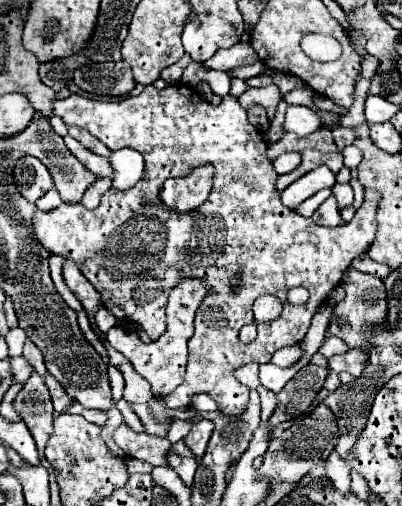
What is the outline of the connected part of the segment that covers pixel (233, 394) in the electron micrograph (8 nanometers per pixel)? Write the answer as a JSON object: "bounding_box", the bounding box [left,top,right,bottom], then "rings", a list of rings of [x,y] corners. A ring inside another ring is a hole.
{"bounding_box":[34,84,381,416],"rings":[[[180,84],[168,86],[164,90],[146,86],[138,96],[130,96],[118,102],[100,102],[76,94],[66,100],[54,100],[52,114],[60,116],[66,126],[88,130],[110,150],[138,150],[144,156],[146,168],[142,180],[130,190],[108,190],[96,210],[86,210],[82,204],[62,204],[52,212],[36,212],[34,232],[46,250],[70,258],[80,266],[80,272],[100,292],[102,304],[118,320],[140,324],[152,340],[160,338],[164,332],[164,306],[168,302],[170,290],[182,278],[202,278],[202,282],[212,291],[204,298],[195,315],[194,336],[188,340],[188,372],[178,390],[164,398],[164,402],[168,408],[180,408],[188,406],[194,394],[206,392],[214,398],[220,412],[238,416],[246,410],[248,388],[234,378],[234,370],[248,362],[269,363],[276,350],[284,346],[296,346],[304,340],[312,316],[318,312],[328,294],[338,286],[344,270],[350,268],[350,262],[356,256],[364,254],[372,246],[378,230],[376,211],[381,196],[374,190],[365,190],[364,202],[356,211],[354,220],[344,226],[324,228],[314,224],[312,218],[302,218],[294,210],[282,206],[280,192],[276,190],[278,174],[266,156],[268,144],[264,142],[264,136],[248,122],[246,110],[240,106],[238,98],[228,94],[220,106],[212,106],[192,90],[194,88]],[[202,164],[212,164],[216,170],[210,198],[200,208],[186,214],[164,206],[164,202],[160,202],[160,184],[166,178],[186,176]],[[232,278],[242,278],[242,286],[234,288]],[[296,286],[304,286],[310,292],[310,300],[306,304],[294,306],[286,300],[286,292]],[[262,294],[278,296],[284,304],[284,312],[272,322],[258,324],[256,340],[242,344],[238,340],[238,332],[244,324],[254,322],[252,302]]]}

